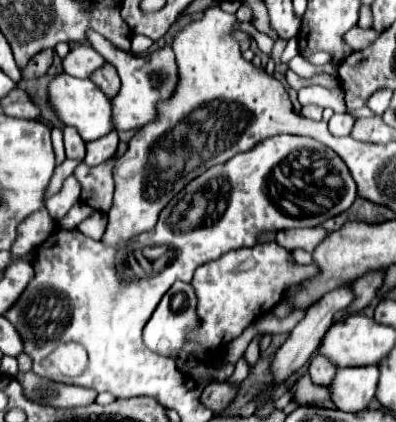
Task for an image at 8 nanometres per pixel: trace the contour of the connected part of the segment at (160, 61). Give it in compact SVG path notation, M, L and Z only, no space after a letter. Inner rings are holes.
M89 34L89 42L93 48L99 50L99 54L117 68L121 76L121 90L111 100L113 102L113 122L117 122L117 130L139 130L149 122L157 120L157 104L163 100L169 100L179 84L179 72L175 64L173 48L167 44L163 48L157 48L155 52L147 54L133 54L115 48L111 42L107 42L99 34Z

